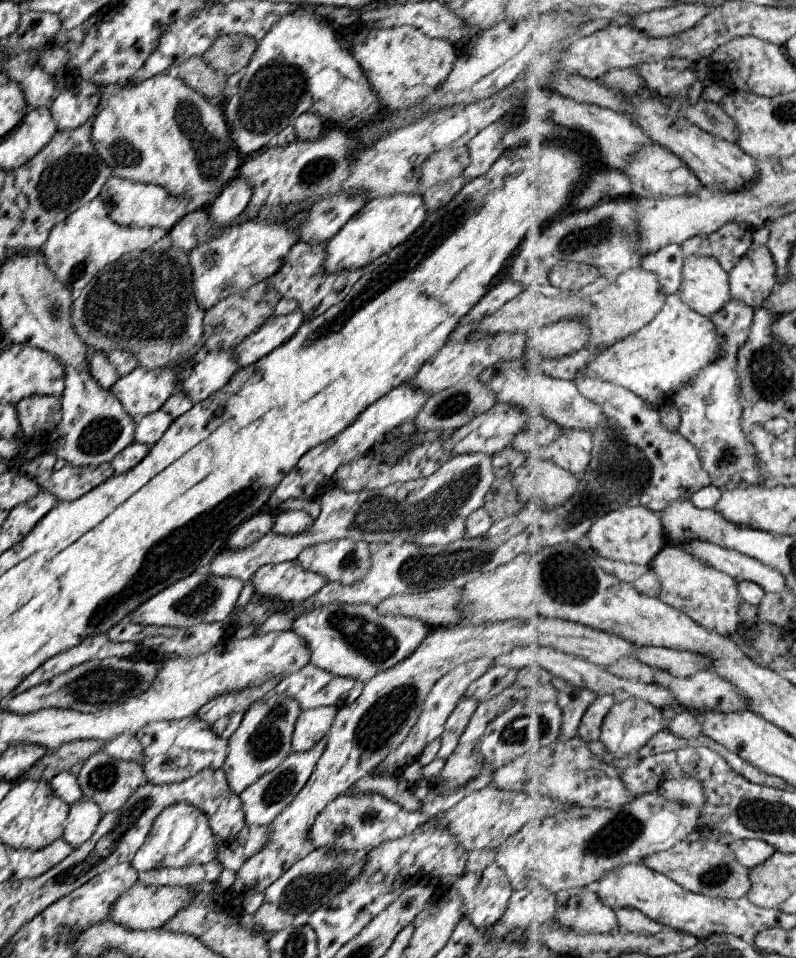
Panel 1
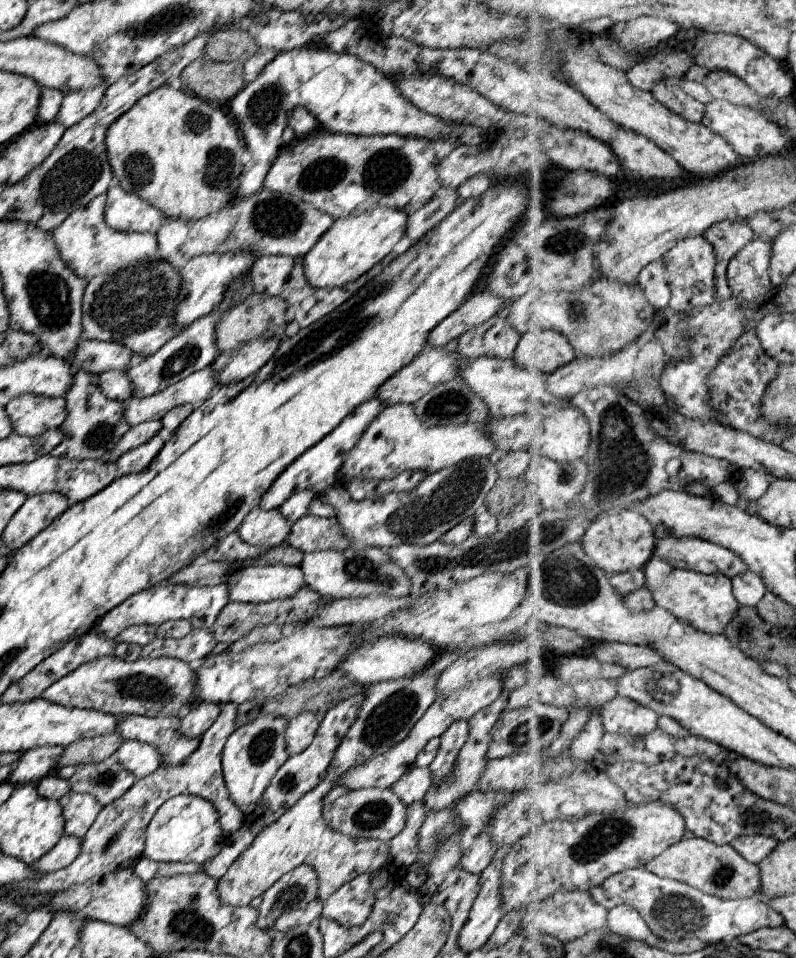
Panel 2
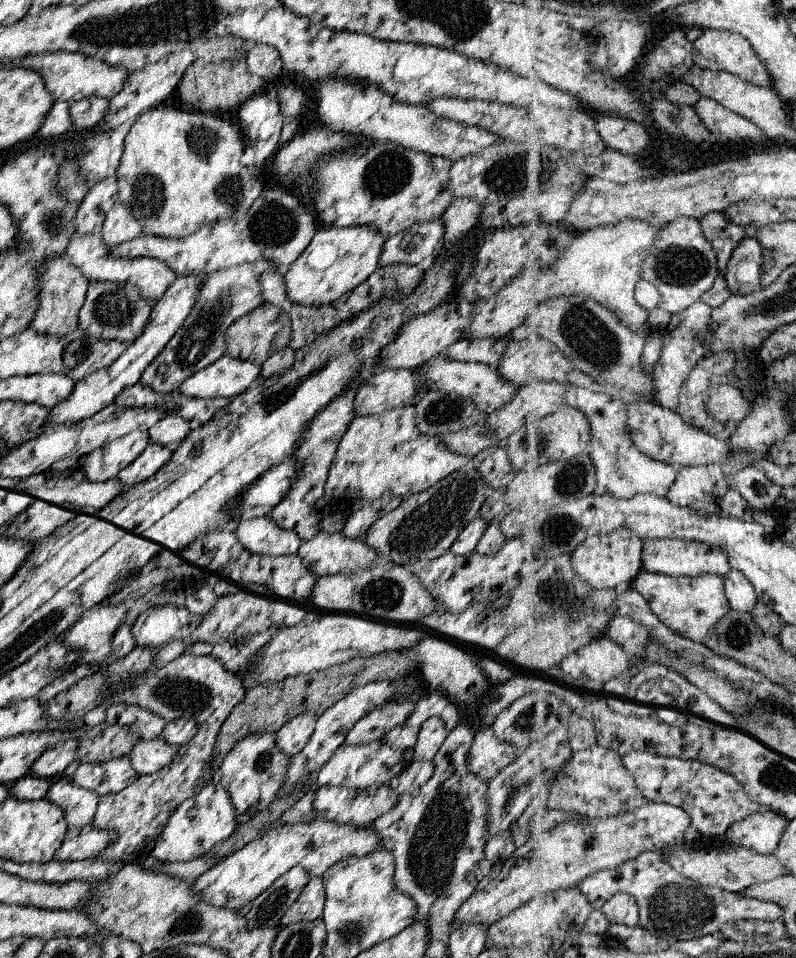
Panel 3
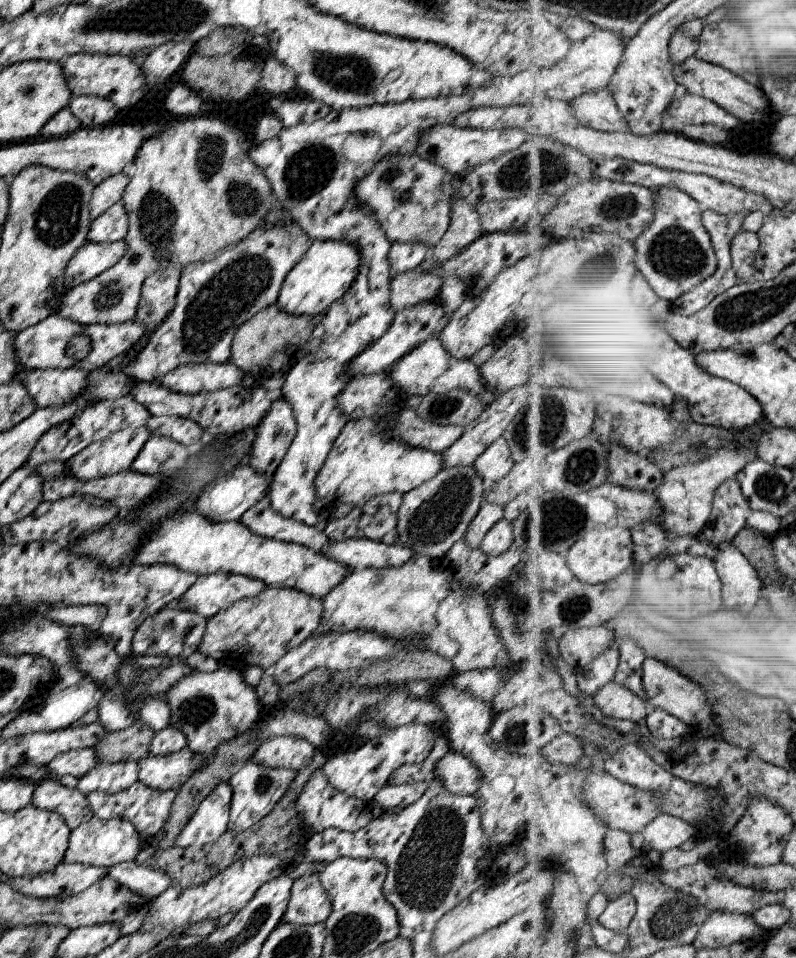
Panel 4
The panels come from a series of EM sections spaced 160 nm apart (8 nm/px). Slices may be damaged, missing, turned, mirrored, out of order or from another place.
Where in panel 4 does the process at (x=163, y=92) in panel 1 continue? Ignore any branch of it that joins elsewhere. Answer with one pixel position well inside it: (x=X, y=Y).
(x=194, y=191)

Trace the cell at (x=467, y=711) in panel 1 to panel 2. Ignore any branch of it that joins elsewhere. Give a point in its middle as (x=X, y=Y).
(x=451, y=741)

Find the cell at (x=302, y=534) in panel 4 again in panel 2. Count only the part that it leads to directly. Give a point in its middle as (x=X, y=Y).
(x=262, y=528)

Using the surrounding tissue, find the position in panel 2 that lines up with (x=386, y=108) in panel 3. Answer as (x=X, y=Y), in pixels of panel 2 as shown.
(x=387, y=105)

